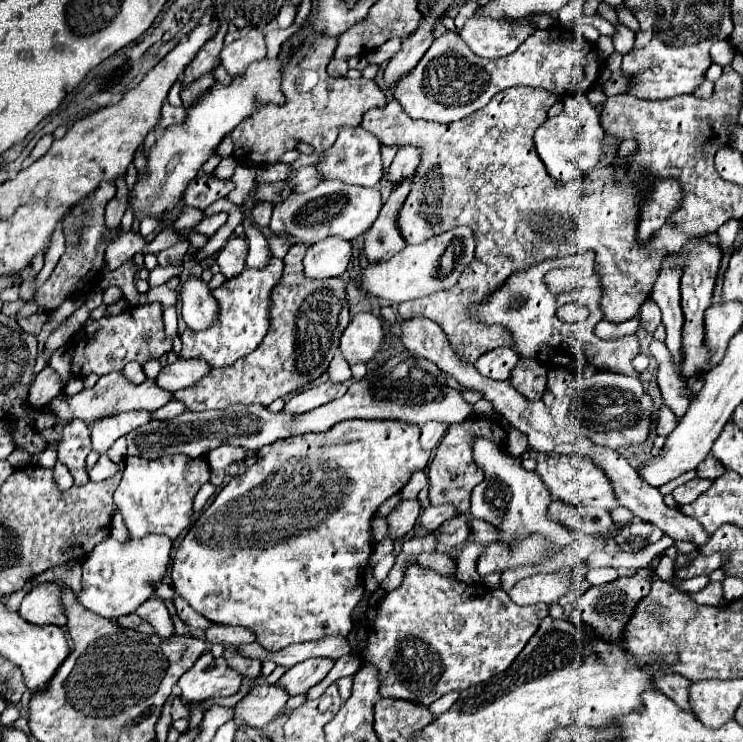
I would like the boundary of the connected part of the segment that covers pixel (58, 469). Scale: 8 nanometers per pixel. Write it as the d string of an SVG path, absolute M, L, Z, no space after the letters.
M56 462L52 470L54 470L54 480L56 480L56 484L58 484L60 490L68 490L74 484L72 474L68 472L66 466L62 466L62 462Z

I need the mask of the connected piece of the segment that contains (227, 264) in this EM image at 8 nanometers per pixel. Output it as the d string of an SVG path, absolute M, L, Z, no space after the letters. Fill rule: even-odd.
M230 238L220 250L220 272L226 278L234 278L244 270L244 260L248 254L248 242L244 238Z

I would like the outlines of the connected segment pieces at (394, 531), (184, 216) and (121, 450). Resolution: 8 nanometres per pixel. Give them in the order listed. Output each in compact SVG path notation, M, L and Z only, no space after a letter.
M402 500L398 502L398 506L386 516L386 524L388 524L388 538L398 540L402 536L406 536L420 514L420 502L418 500Z
M184 208L182 214L170 226L171 230L182 230L185 228L194 228L196 224L200 224L204 218L204 210L200 208Z
M122 436L106 452L108 458L118 464L126 458L126 440Z

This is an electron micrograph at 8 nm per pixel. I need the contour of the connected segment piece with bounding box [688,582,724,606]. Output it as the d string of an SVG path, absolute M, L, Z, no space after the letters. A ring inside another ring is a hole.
M710 582L702 592L688 592L694 600L698 600L700 604L712 604L712 606L718 606L722 602L722 584L720 582Z

